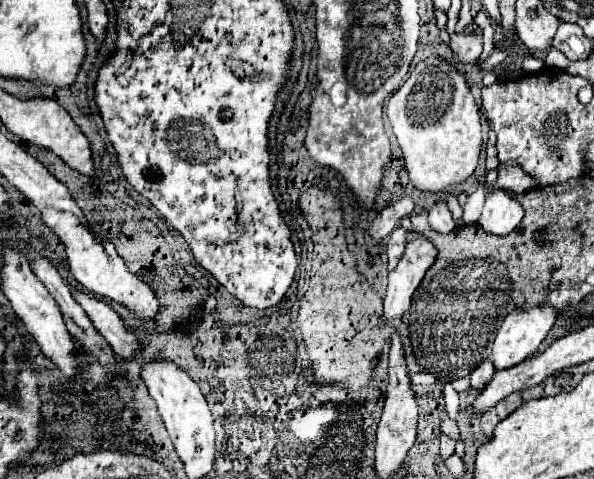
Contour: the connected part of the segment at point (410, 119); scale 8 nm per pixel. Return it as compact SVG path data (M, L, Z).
M440 56L420 60L386 108L404 152L412 184L424 192L458 192L478 166L484 144L482 118L464 76Z

